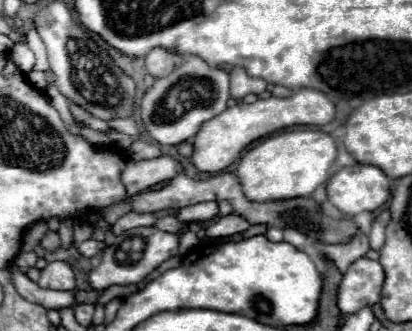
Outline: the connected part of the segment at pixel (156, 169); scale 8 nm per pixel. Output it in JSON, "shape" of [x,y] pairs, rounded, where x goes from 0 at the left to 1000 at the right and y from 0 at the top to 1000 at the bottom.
{"shape":[[[388,471],[374,483],[311,483],[301,514],[291,520],[291,544],[311,580],[325,592],[345,574],[369,568],[393,544],[413,544],[437,520],[437,495],[413,471]]]}

